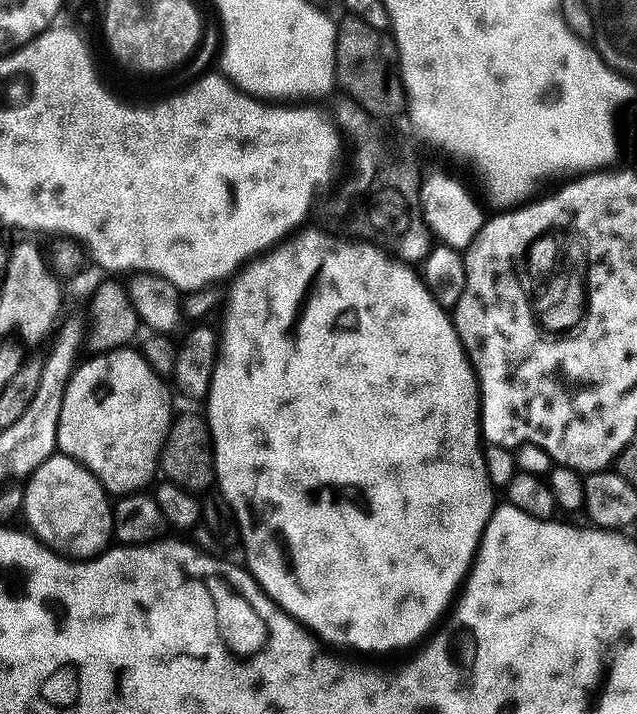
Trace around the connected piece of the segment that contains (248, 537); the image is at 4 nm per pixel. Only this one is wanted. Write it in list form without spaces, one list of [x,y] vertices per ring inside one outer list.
[[[301,227],[293,232],[288,239],[281,240],[275,248],[269,248],[267,252],[257,256],[256,259],[249,260],[235,276],[231,277],[230,283],[227,285],[229,288],[228,292],[226,288],[226,303],[222,308],[224,325],[219,325],[218,328],[216,369],[206,397],[206,403],[208,403],[206,419],[212,435],[212,453],[216,467],[215,487],[220,488],[225,502],[232,507],[230,509],[231,515],[234,517],[235,523],[239,525],[238,540],[239,543],[244,543],[243,567],[248,569],[248,573],[255,578],[260,589],[282,611],[293,616],[317,640],[325,645],[337,644],[340,648],[353,648],[356,652],[400,652],[403,648],[413,647],[412,649],[415,649],[421,641],[431,636],[437,625],[449,615],[464,579],[468,577],[468,572],[472,568],[472,561],[476,558],[476,550],[479,548],[480,539],[486,530],[486,522],[490,522],[490,514],[498,503],[497,493],[490,482],[490,474],[486,474],[486,462],[484,461],[484,448],[482,447],[482,433],[480,431],[480,381],[477,380],[476,372],[472,369],[472,364],[458,338],[456,328],[452,325],[449,309],[443,308],[430,294],[430,290],[424,284],[423,275],[417,269],[415,272],[412,269],[415,267],[411,263],[396,259],[392,253],[381,248],[379,244],[359,238],[331,236],[330,233],[323,232],[320,228],[308,227]]]

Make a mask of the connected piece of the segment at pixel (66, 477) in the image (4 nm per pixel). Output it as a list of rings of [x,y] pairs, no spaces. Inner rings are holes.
[[[53,454],[46,458],[27,477],[22,491],[22,513],[24,512],[24,520],[28,523],[25,524],[27,531],[47,548],[74,560],[90,560],[113,543],[113,501],[96,475],[74,458],[63,454]]]

